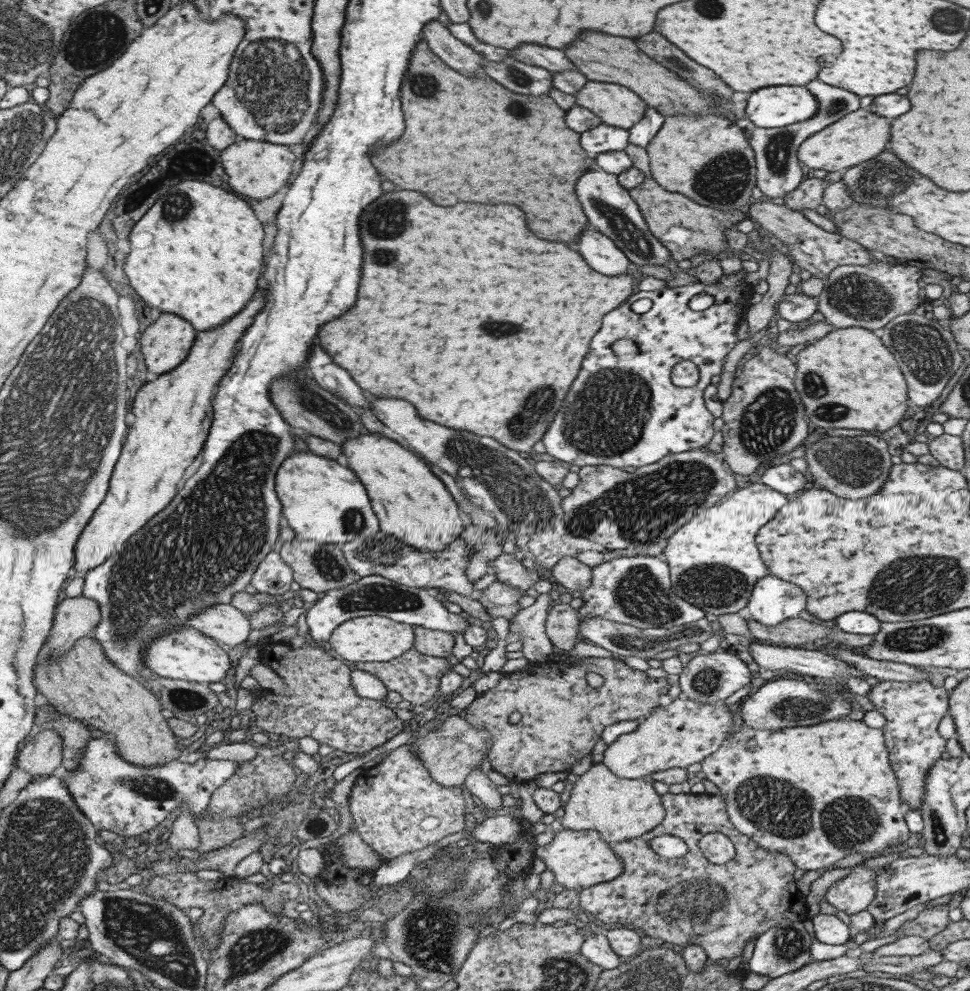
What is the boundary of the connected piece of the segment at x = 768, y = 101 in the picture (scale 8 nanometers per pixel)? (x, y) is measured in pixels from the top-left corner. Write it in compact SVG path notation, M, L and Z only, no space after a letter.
M766 86L746 100L746 116L760 128L787 127L795 122L814 118L820 112L817 98L804 86Z

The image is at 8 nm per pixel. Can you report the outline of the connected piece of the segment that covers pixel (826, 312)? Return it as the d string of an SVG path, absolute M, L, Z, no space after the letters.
M872 261L869 265L842 265L836 267L827 276L822 292L817 296L817 310L822 312L827 323L836 328L862 327L872 332L884 327L897 316L912 313L924 306L918 297L920 286L918 280L922 276L921 267L912 264L884 263Z

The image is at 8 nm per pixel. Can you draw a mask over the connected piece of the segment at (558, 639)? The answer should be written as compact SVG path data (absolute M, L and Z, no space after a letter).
M556 604L550 608L545 631L553 646L562 650L572 650L574 644L582 639L580 620L576 610L569 604Z

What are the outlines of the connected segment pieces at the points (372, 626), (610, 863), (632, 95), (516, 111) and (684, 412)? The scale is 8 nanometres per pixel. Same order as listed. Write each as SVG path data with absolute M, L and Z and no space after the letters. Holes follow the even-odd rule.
M368 615L350 618L337 626L330 635L327 647L334 648L344 662L353 665L357 662L388 662L412 649L414 641L413 625L385 616Z
M563 829L557 833L550 844L535 848L535 858L541 858L546 868L554 873L554 880L563 888L574 889L577 886L599 885L617 878L624 871L622 859L615 853L612 846L602 840L598 832L576 832Z
M588 80L573 95L576 105L591 110L602 123L624 130L644 118L648 107L633 90L609 82Z
M424 39L414 45L411 59L402 81L402 112L406 130L394 146L374 149L371 162L386 180L394 182L402 190L416 190L430 194L430 200L438 206L454 206L458 202L482 202L482 204L518 204L522 210L530 210L528 226L534 234L550 242L576 242L578 234L589 226L587 216L576 198L574 186L584 172L594 169L594 156L587 153L580 143L581 134L565 121L566 111L546 96L522 96L506 90L486 73L476 78L462 76L461 72L438 58ZM450 106L450 122L440 122L442 114ZM446 184L452 192L444 192Z
M741 269L731 275L723 274L717 284L704 284L699 281L680 287L655 287L650 292L639 291L631 294L616 310L608 312L602 320L602 328L590 342L590 354L586 354L588 362L582 362L582 370L578 372L572 390L564 398L562 408L558 409L553 422L542 437L547 454L557 461L579 467L604 465L627 470L649 466L670 454L680 454L710 444L715 433L712 427L714 416L706 408L704 391L711 384L712 376L722 373L726 356L739 342L737 328L738 321L742 318L739 308L747 303L750 307L750 298L754 291L745 281L746 275L747 272ZM700 293L713 296L714 304L702 312L690 310L688 301L694 294ZM640 298L652 300L652 307L643 314L637 314L630 307ZM618 338L634 340L638 344L638 350L642 352L630 356L626 361L618 359L610 350L612 342ZM684 360L694 362L698 368L699 381L694 387L679 388L671 381L674 366Z

